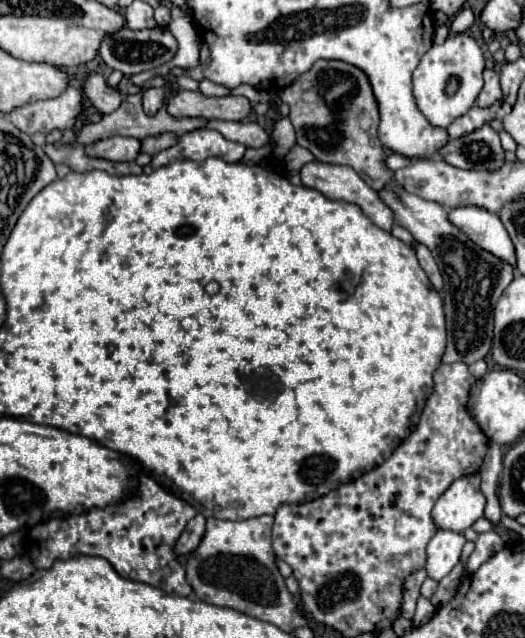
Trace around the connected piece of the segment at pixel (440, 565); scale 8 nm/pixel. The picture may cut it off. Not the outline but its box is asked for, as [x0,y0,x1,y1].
[426,529,466,581]

